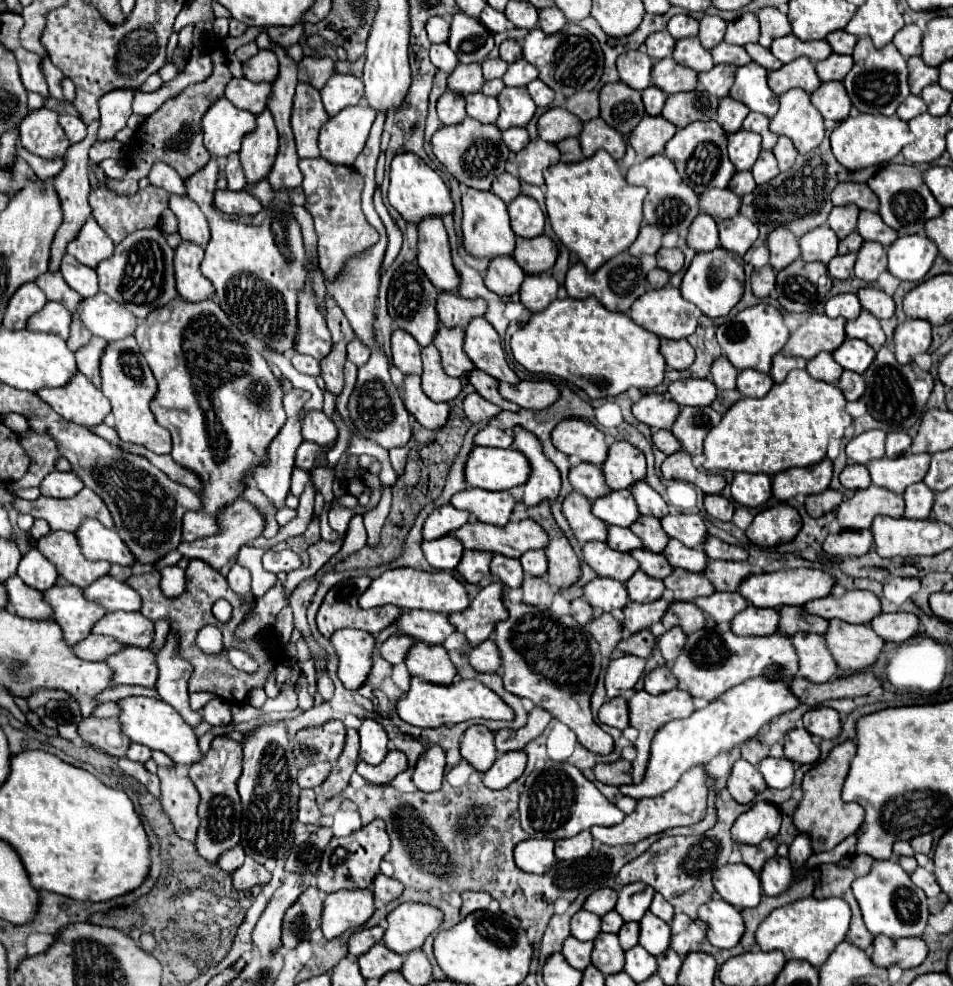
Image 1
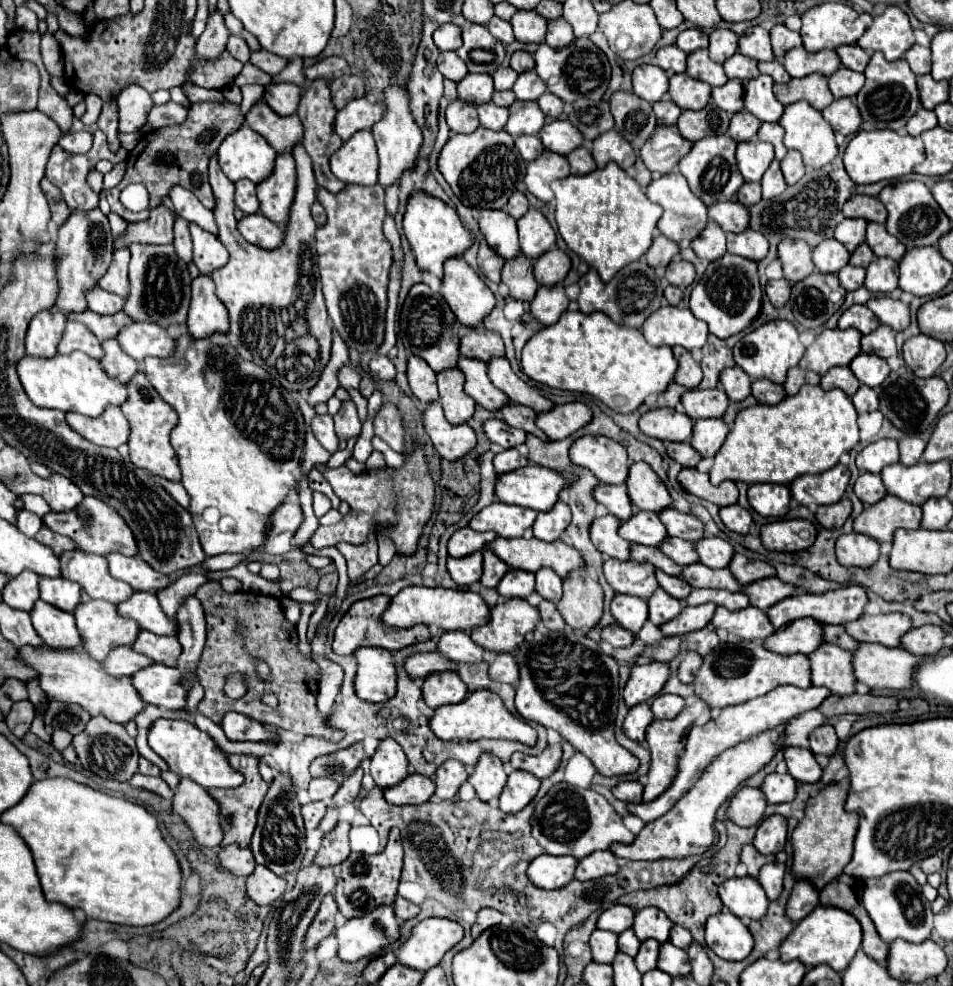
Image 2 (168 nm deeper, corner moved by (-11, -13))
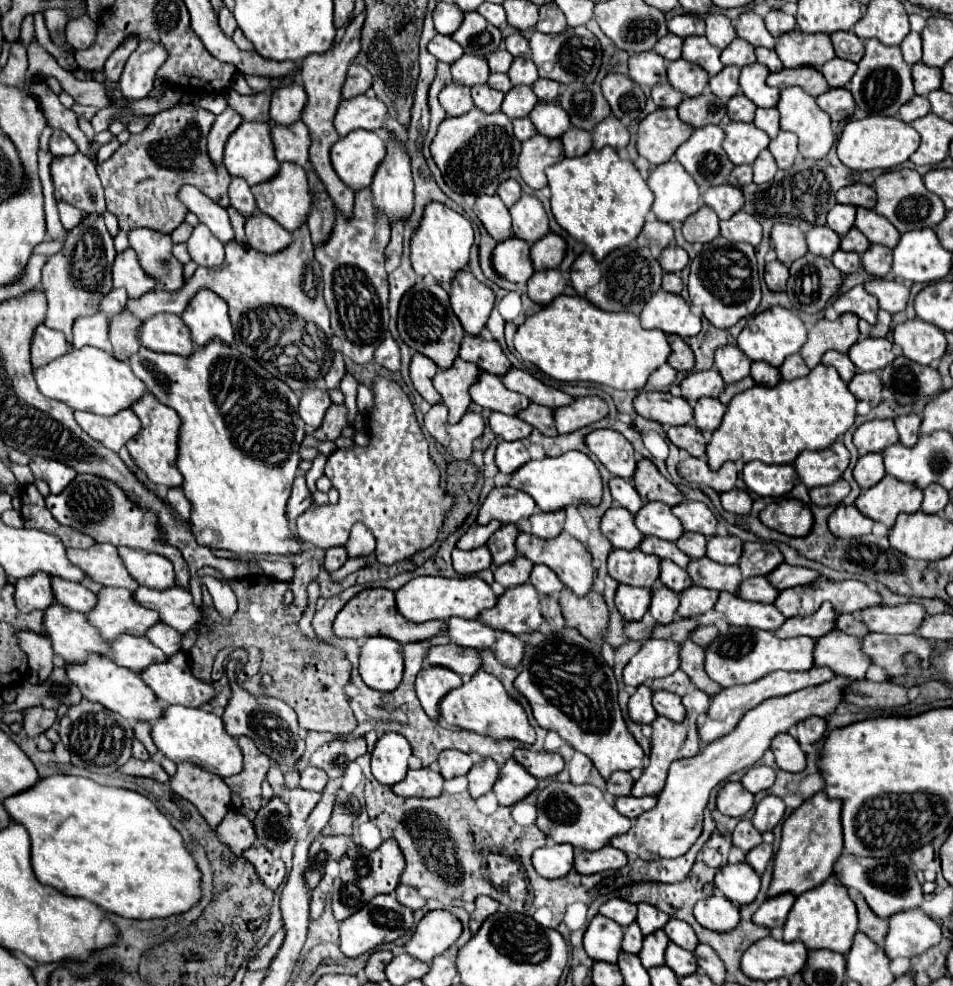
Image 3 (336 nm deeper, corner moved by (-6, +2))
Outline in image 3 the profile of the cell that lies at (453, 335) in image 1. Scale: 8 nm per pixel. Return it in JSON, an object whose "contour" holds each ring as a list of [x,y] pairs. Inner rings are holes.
{"contour":[[[487,372],[479,374],[479,384],[473,384],[471,398],[477,406],[507,416],[517,416],[521,410],[529,406],[527,396],[511,392],[501,384],[499,376],[491,376]]]}

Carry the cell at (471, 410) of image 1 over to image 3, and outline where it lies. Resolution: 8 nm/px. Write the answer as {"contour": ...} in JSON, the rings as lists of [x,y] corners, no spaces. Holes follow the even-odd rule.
{"contour":[[[493,412],[489,418],[489,426],[491,430],[501,436],[507,442],[515,442],[515,440],[527,440],[527,436],[533,432],[533,428],[523,422],[517,416],[503,416],[499,412]]]}

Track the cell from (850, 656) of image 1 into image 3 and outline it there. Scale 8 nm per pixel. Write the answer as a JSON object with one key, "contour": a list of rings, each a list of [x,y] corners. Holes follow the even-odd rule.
{"contour":[[[869,634],[863,638],[863,652],[867,652],[867,656],[871,656],[875,664],[883,666],[891,676],[907,674],[903,656],[909,652],[917,654],[921,666],[929,668],[931,650],[933,650],[931,642],[917,634],[909,634],[909,636]]]}

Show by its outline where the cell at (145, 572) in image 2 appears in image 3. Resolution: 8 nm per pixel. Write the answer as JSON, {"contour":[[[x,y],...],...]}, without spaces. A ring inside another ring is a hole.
{"contour":[[[119,548],[119,556],[141,586],[155,590],[167,590],[175,586],[173,564],[165,556],[133,548]]]}

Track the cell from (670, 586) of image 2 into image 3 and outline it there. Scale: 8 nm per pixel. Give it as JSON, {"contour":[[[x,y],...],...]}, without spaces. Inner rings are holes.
{"contour":[[[661,560],[661,576],[659,576],[659,580],[663,582],[663,586],[671,588],[673,592],[681,592],[681,590],[693,586],[693,580],[687,574],[687,570],[675,566],[671,560]]]}

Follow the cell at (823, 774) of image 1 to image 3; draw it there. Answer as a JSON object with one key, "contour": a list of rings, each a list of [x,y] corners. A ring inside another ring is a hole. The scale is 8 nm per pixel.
{"contour":[[[819,792],[783,822],[783,838],[779,844],[779,852],[773,858],[773,880],[767,892],[769,898],[787,892],[799,896],[807,890],[817,888],[833,874],[831,864],[843,852],[839,808],[841,808],[839,800],[829,800],[827,796],[823,796],[823,792]]]}

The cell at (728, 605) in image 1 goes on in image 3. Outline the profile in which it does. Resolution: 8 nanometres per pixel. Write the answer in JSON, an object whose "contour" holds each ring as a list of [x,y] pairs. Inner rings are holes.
{"contour":[[[721,592],[715,610],[725,614],[731,626],[751,626],[759,630],[777,630],[787,618],[773,604],[755,604],[729,592]]]}

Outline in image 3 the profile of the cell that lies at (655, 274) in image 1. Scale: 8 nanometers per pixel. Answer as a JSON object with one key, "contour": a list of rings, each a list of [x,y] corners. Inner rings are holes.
{"contour":[[[665,274],[665,276],[663,276],[663,290],[673,292],[673,294],[679,294],[679,292],[683,290],[681,276],[679,276],[679,274]]]}

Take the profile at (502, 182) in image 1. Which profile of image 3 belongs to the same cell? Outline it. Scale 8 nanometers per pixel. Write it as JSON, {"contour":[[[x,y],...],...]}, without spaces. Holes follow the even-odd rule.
{"contour":[[[509,178],[507,182],[503,182],[503,184],[499,186],[497,194],[499,194],[499,198],[503,200],[503,204],[509,208],[511,204],[515,204],[515,200],[519,200],[519,196],[521,196],[521,186],[519,186],[517,180],[511,180],[511,178]]]}

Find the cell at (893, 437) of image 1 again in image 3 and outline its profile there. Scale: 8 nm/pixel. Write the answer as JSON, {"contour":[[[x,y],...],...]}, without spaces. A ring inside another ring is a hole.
{"contour":[[[905,414],[905,416],[897,416],[895,418],[895,426],[899,432],[899,442],[903,446],[915,446],[917,438],[919,438],[919,426],[921,426],[921,418],[917,414]]]}

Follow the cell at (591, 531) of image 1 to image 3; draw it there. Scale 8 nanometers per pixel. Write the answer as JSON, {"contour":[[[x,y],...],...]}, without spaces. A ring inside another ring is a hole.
{"contour":[[[609,508],[601,520],[603,534],[611,540],[613,548],[635,550],[643,542],[643,532],[635,526],[635,516],[625,508]]]}

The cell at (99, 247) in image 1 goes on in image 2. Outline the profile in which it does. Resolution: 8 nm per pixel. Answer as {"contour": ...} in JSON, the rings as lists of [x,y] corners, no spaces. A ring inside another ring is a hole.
{"contour":[[[126,247],[114,249],[108,271],[98,279],[100,287],[124,297],[128,293],[128,261],[130,261],[130,251]]]}

